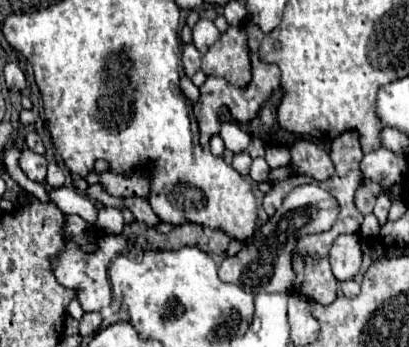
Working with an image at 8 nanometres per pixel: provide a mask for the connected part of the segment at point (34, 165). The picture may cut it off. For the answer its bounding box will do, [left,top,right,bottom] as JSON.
[19,149,47,183]

